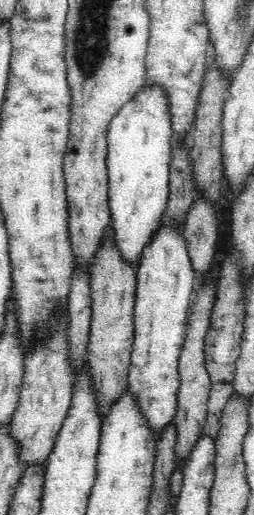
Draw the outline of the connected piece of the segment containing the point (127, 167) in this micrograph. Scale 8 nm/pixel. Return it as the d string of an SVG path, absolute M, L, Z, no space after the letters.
M160 87L136 93L109 123L106 161L110 228L122 259L136 272L148 241L160 229L167 211L171 139L167 93Z

